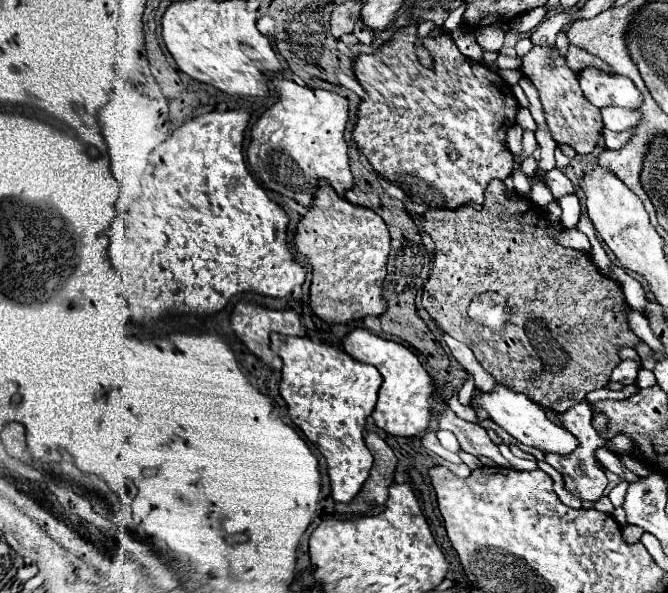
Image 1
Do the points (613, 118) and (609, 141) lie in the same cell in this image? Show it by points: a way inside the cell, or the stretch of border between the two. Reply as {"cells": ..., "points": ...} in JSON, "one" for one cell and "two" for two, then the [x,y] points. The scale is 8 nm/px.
{"cells":"two","points":[[603,128],[609,128],[613,131],[626,131],[629,129],[633,129]]}

